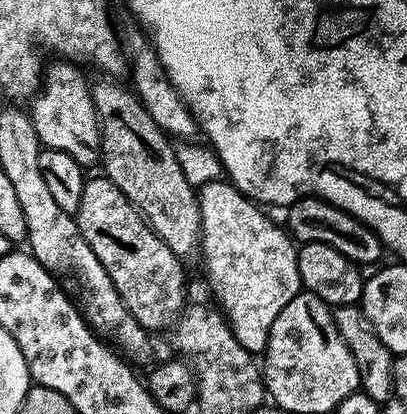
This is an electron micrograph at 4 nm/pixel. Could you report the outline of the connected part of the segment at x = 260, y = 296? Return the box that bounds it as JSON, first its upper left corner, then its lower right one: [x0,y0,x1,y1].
[198,180,302,356]

